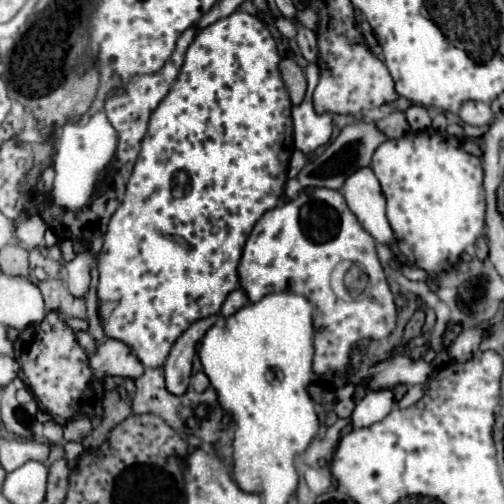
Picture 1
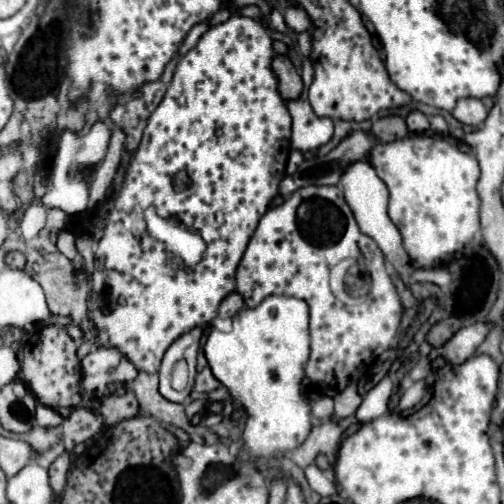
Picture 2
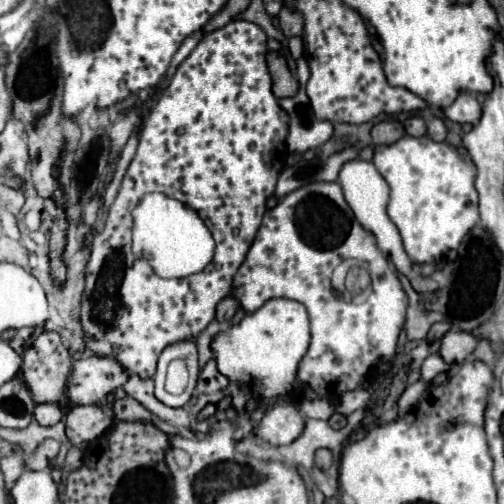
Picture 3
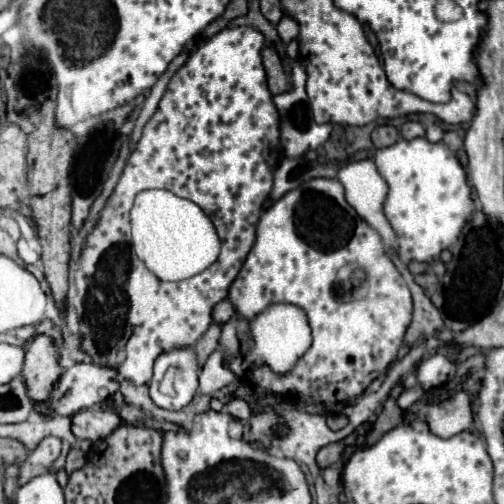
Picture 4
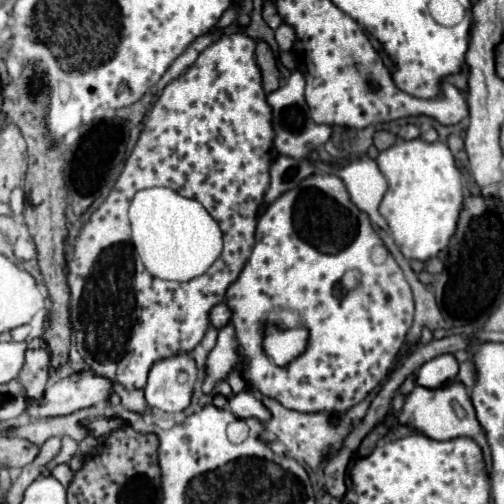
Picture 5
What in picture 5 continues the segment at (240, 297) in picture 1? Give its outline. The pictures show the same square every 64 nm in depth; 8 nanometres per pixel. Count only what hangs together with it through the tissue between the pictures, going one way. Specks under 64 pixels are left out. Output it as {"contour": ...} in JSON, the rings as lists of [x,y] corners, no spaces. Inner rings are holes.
{"contour":[[[222,302],[222,304],[218,304],[218,306],[214,306],[212,310],[210,310],[210,324],[214,326],[214,328],[222,328],[222,326],[226,326],[228,322],[230,322],[230,310],[228,310],[228,306]]]}

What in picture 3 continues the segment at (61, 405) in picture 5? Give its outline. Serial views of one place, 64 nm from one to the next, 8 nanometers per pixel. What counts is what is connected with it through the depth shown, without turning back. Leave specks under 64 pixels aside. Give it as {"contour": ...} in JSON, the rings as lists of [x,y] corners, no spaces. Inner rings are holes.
{"contour":[[[98,356],[80,358],[72,364],[72,372],[66,382],[68,402],[74,406],[98,404],[128,380],[128,374],[116,364],[116,360],[104,360]]]}

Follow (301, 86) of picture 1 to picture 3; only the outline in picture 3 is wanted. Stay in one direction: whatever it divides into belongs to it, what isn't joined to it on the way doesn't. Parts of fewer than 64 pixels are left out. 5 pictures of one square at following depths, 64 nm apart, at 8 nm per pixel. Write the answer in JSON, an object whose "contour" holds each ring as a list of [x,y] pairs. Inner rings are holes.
{"contour":[[[268,52],[266,62],[268,62],[270,76],[272,76],[272,92],[274,92],[274,96],[276,98],[294,96],[296,94],[296,78],[288,70],[286,60],[276,52]]]}

